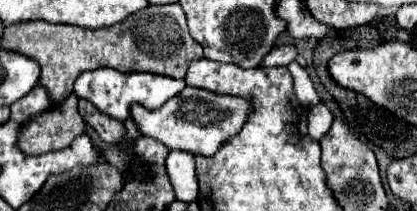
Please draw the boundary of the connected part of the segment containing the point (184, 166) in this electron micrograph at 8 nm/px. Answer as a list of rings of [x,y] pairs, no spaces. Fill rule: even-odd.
[[[171,152],[167,156],[167,172],[171,180],[197,180],[195,156],[187,152]]]

